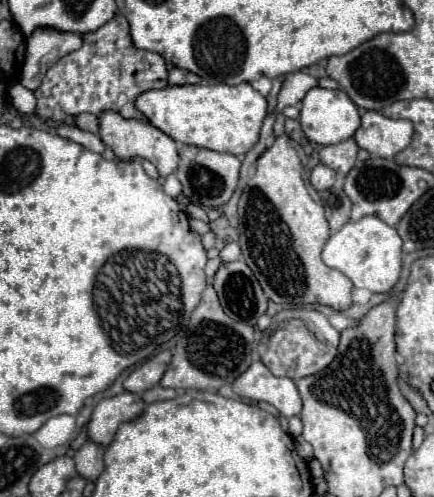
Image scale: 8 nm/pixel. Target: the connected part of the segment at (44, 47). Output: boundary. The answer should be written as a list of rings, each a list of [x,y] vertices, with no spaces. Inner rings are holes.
[[[36,29],[26,41],[26,57],[20,75],[20,85],[24,85],[30,91],[36,91],[48,67],[52,67],[58,59],[80,47],[82,47],[82,37],[78,33]]]

